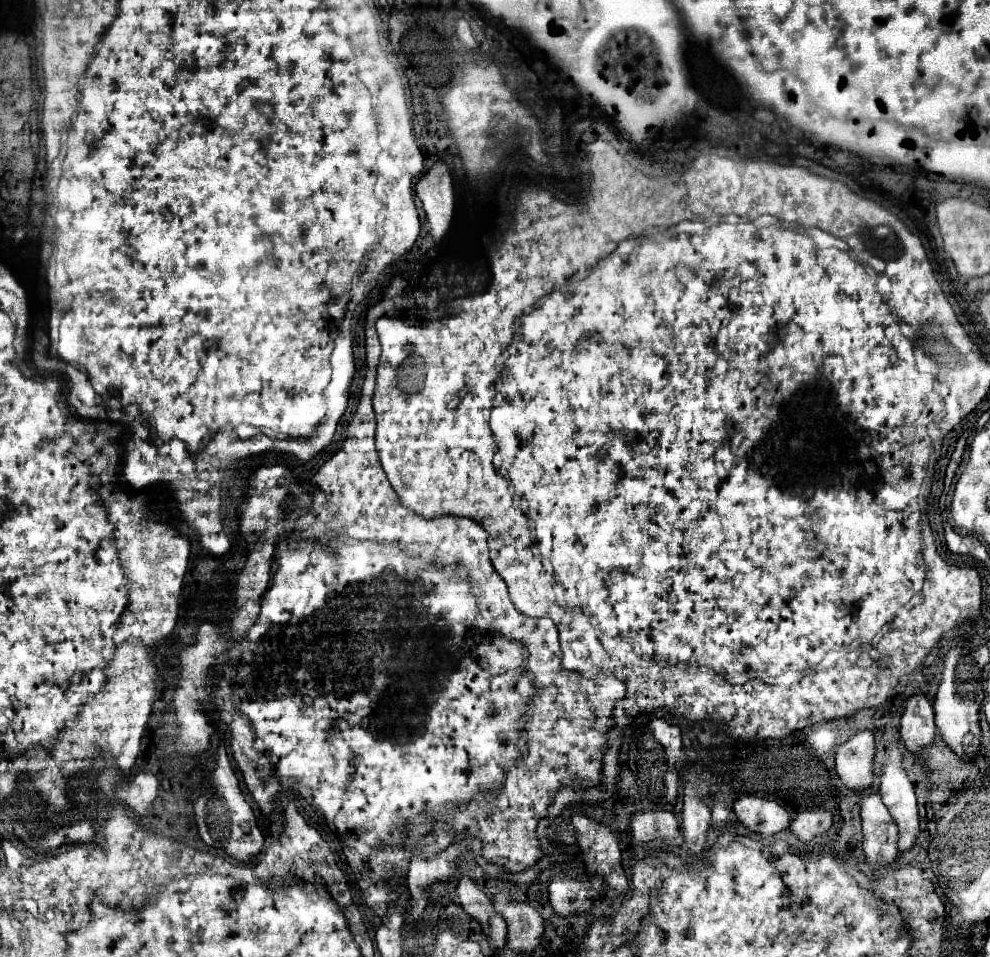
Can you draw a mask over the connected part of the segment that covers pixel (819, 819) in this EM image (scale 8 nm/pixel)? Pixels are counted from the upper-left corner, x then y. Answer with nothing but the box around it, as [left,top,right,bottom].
[791,809,833,841]

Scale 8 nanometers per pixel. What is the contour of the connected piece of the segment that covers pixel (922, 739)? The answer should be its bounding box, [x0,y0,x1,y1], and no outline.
[899,693,935,753]

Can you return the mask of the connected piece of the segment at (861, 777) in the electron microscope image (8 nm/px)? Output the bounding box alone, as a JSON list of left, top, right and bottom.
[835,729,875,791]

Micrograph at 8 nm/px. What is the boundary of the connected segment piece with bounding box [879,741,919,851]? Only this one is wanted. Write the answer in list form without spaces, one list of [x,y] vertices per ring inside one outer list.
[[[889,743],[889,753],[885,757],[881,769],[881,799],[891,811],[899,827],[899,851],[911,849],[917,833],[919,833],[919,815],[913,783],[903,769],[903,757],[899,751],[899,743]]]

